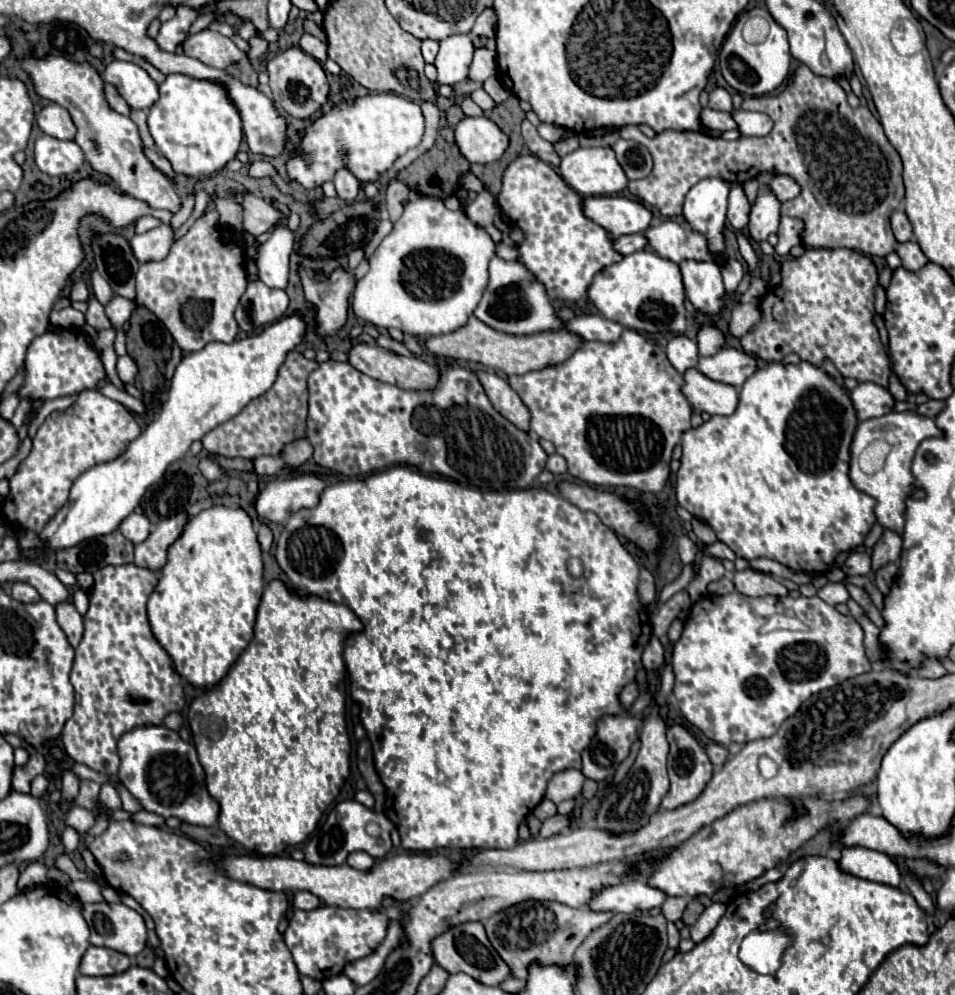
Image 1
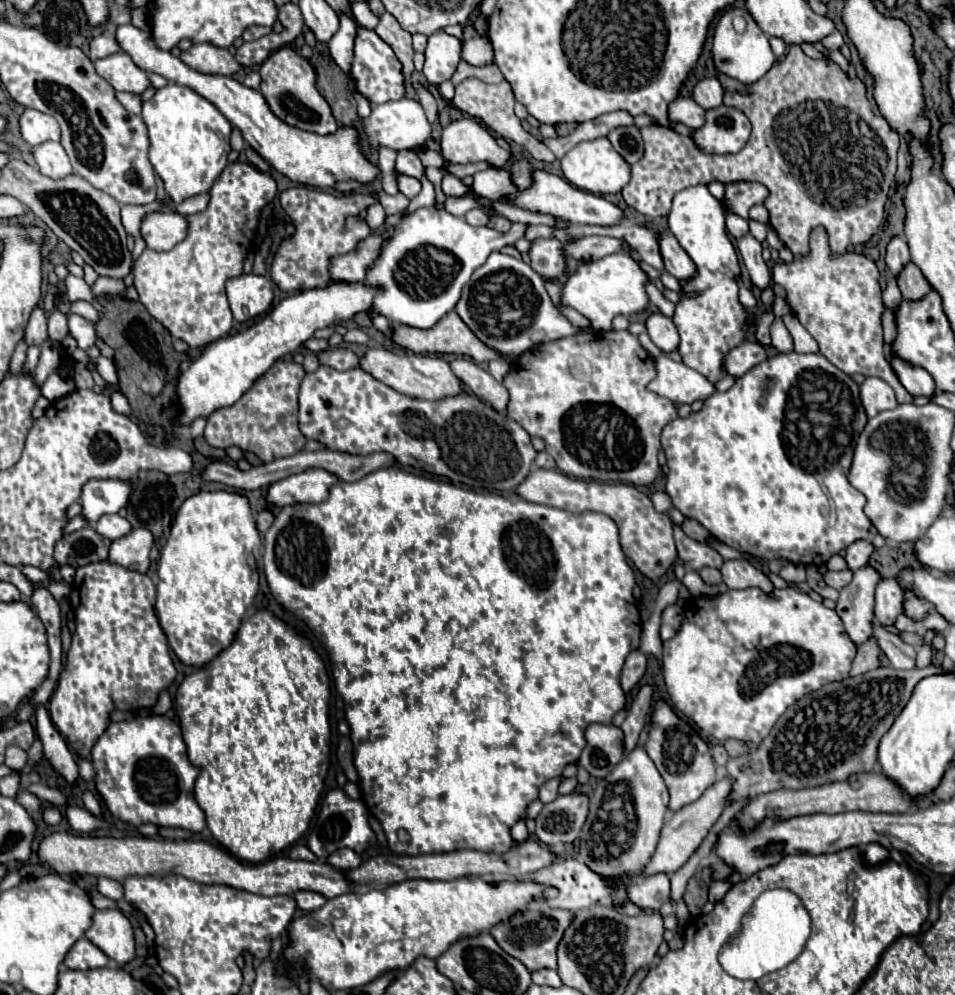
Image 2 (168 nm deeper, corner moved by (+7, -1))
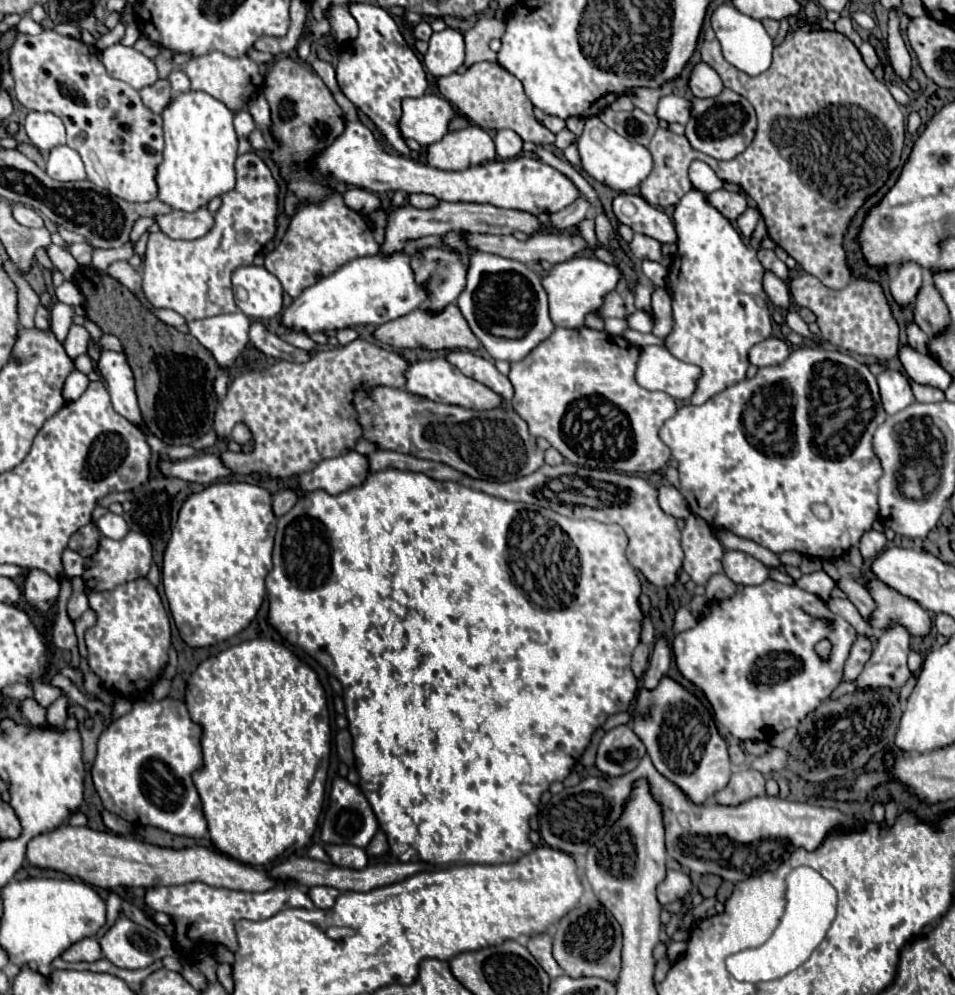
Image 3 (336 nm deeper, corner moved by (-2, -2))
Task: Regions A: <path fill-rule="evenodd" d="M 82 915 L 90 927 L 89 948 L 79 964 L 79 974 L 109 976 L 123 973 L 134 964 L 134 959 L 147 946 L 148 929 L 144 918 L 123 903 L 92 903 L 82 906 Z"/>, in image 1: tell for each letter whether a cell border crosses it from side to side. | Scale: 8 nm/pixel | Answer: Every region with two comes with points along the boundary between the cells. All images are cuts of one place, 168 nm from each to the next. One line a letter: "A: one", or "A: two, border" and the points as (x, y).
A: two, border (90, 944), (113, 948), (126, 954), (133, 961)

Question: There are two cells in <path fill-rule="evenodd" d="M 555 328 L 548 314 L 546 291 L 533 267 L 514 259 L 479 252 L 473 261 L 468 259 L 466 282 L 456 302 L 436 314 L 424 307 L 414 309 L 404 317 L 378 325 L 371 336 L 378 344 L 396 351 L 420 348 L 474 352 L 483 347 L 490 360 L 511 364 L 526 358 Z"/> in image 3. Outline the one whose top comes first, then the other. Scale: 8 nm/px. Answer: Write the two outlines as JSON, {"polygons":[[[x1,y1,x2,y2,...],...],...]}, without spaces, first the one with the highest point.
{"polygons":[[[479,252,477,257,473,257,473,261,468,259,466,282,456,304,490,360,502,360,511,364,524,359,556,328,549,318,546,291,533,267,492,253]],[[456,302,450,303,443,308,443,311,436,314,431,314,424,307,414,309,404,317,378,325,371,336,378,344,396,351,420,348,443,352,454,349,468,349,468,351,474,352,481,347,478,339,475,338,475,334,469,328,467,320,463,318]]]}

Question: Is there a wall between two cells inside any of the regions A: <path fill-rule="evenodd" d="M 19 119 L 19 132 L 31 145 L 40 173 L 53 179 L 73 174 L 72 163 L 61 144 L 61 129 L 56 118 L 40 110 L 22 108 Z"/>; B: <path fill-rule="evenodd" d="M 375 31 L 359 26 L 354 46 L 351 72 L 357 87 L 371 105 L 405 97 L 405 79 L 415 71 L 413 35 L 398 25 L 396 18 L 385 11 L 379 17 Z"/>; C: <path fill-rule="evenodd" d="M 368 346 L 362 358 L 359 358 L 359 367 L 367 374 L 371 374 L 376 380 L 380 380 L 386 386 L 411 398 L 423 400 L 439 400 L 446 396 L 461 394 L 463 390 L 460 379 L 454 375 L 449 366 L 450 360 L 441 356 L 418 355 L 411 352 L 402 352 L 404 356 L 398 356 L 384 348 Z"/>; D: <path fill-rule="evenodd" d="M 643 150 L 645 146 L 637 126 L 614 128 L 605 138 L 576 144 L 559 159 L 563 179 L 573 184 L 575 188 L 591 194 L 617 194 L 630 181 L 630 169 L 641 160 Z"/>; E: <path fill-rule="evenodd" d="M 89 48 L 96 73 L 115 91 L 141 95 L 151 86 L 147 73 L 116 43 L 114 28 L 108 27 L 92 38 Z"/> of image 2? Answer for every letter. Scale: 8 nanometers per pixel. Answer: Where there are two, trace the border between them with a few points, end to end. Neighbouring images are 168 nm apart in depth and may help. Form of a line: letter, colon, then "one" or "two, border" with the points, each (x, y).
A: two, border (60, 141), (43, 141), (32, 148)
B: two, border (375, 31), (392, 50), (399, 61), (401, 73), (405, 78)
C: one
D: two, border (607, 137), (613, 149), (631, 166)
E: two, border (120, 50), (106, 55), (93, 61)

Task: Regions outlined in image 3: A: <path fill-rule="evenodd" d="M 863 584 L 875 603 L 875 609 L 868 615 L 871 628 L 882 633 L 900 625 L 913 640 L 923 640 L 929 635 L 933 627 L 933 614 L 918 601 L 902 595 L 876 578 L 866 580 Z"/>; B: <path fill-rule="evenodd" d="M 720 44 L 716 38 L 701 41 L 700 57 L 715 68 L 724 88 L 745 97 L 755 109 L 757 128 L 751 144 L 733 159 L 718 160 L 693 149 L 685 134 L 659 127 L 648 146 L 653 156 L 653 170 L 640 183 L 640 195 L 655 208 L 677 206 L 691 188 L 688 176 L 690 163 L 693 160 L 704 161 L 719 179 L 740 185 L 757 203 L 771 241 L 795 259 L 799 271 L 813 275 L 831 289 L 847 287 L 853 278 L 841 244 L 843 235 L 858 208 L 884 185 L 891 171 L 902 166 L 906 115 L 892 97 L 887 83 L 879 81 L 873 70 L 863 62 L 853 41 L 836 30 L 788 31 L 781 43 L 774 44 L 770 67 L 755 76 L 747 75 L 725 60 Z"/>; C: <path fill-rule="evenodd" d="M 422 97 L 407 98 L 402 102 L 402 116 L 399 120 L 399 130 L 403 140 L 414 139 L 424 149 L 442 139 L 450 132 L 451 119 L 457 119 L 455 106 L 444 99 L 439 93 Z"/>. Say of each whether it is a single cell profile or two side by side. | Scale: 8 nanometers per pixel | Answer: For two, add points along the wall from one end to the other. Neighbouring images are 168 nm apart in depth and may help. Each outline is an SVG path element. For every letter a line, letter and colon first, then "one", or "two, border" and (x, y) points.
A: one
B: one
C: one

